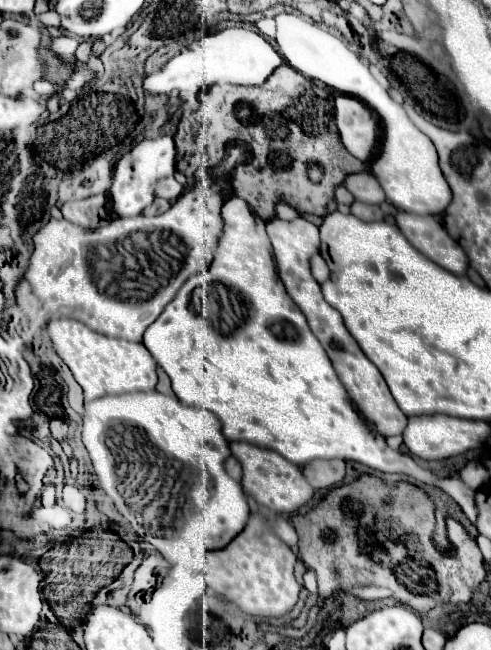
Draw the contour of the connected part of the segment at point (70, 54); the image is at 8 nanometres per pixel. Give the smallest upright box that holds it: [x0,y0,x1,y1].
[52,35,78,63]

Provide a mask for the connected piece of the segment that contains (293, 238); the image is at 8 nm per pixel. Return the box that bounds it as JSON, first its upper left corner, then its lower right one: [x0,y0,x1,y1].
[266,217,408,437]

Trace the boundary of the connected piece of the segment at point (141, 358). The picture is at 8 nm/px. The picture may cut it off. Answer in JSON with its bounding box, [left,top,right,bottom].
[48,319,158,401]

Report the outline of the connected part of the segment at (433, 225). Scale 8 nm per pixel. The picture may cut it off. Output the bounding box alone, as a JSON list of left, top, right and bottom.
[396,211,468,275]

